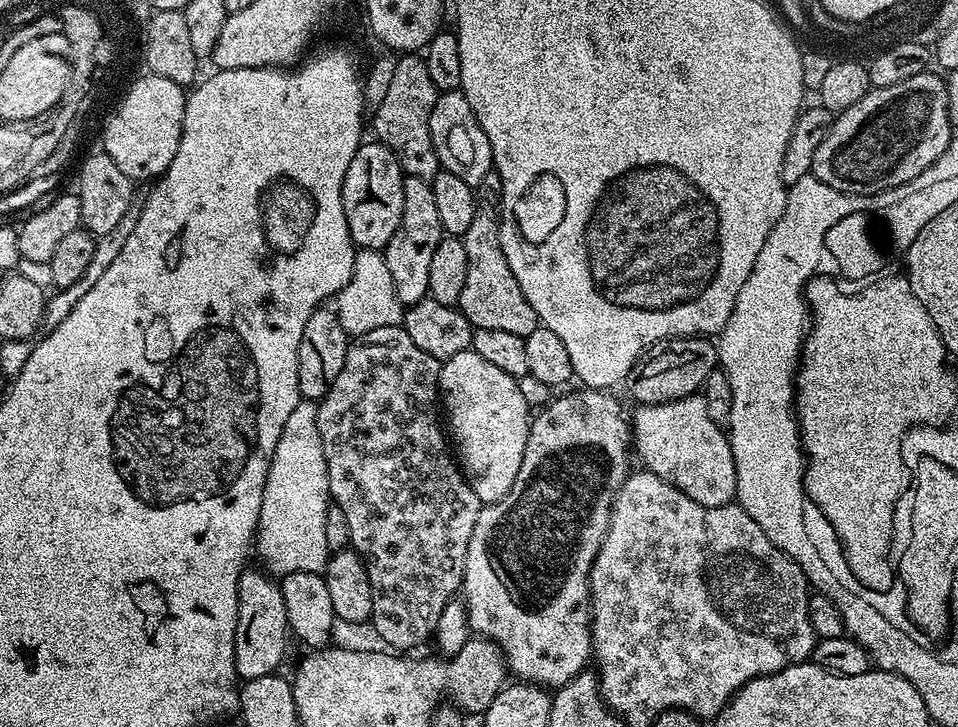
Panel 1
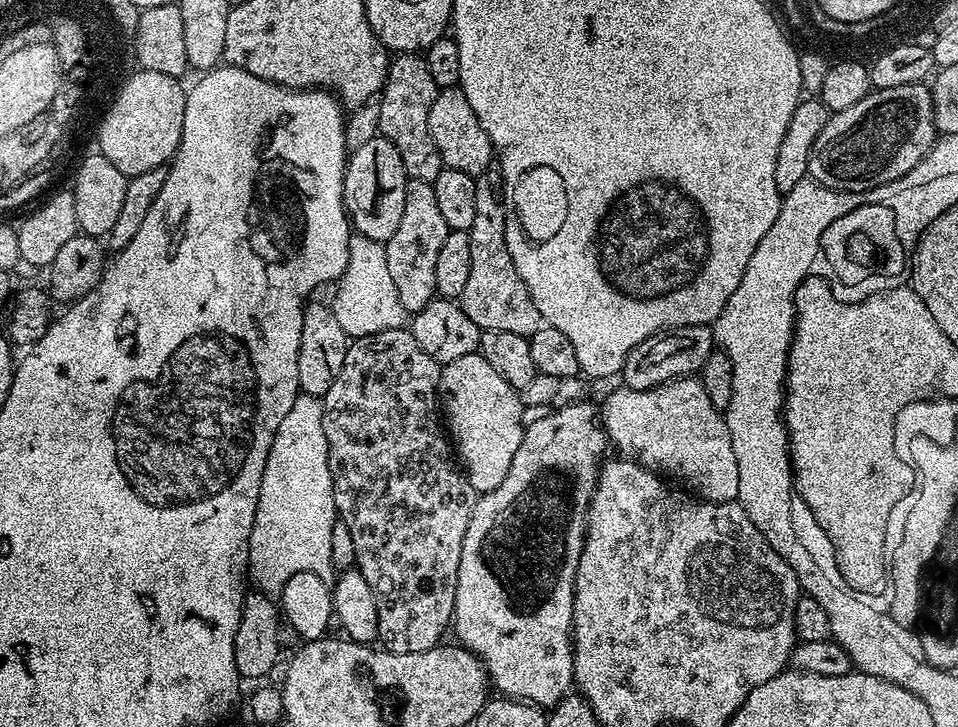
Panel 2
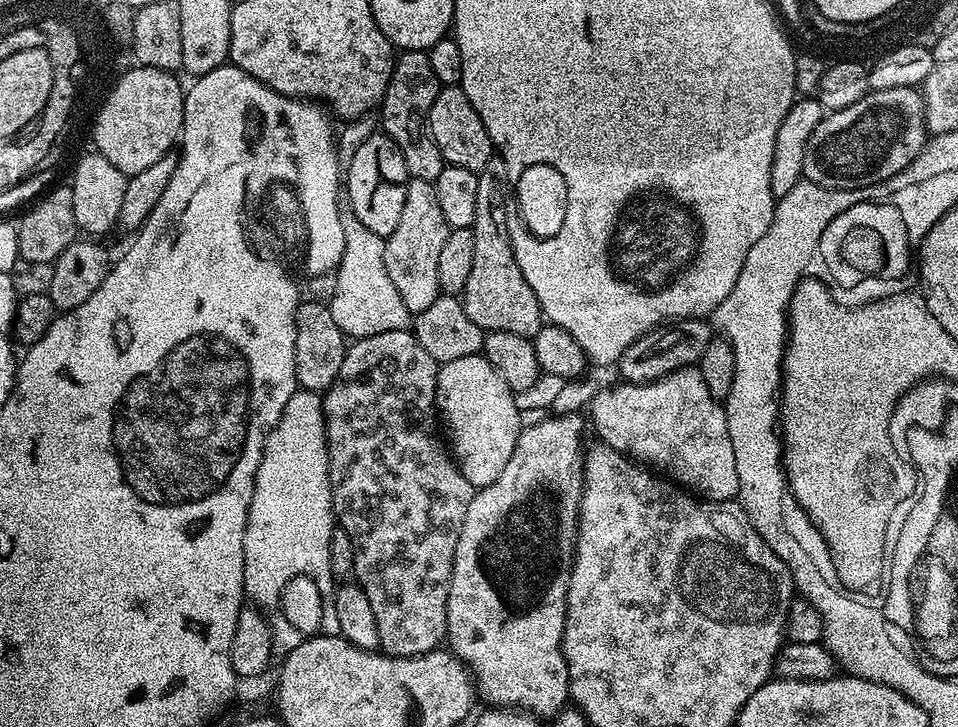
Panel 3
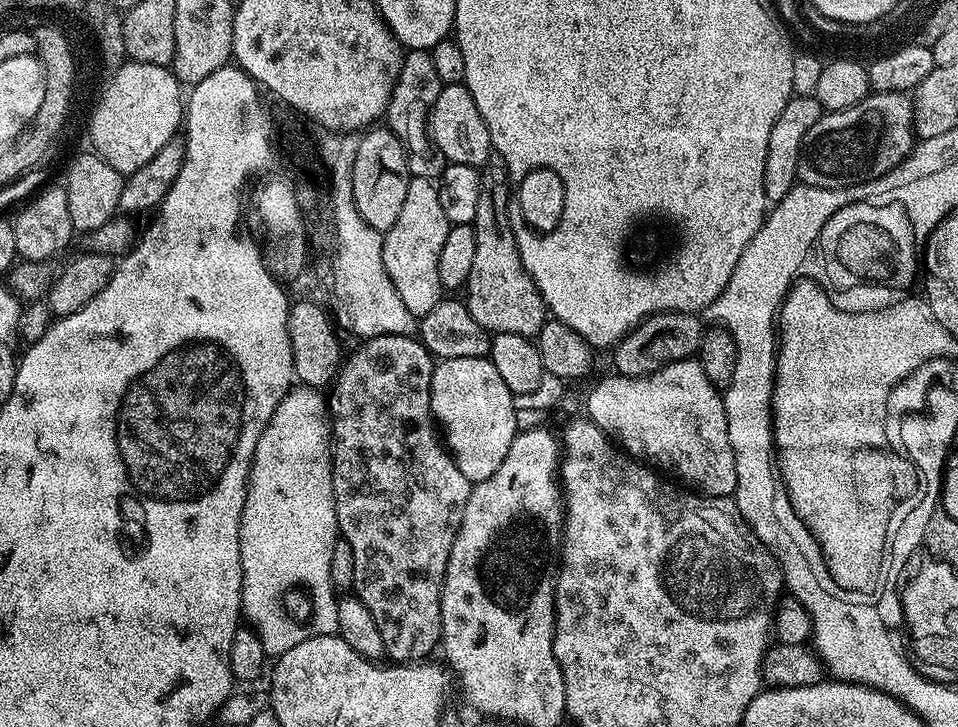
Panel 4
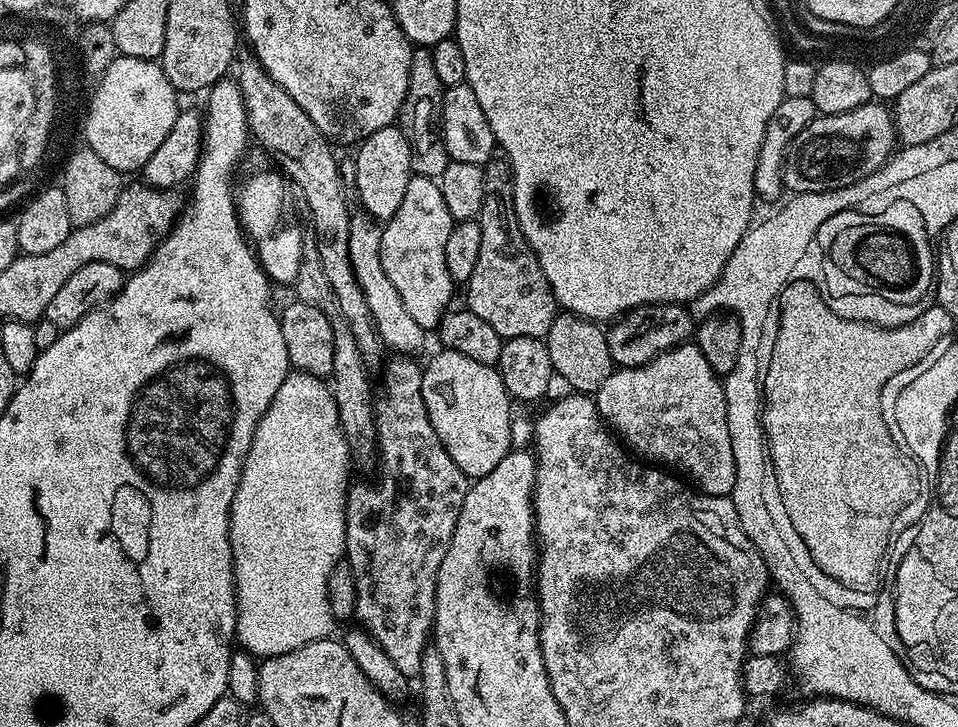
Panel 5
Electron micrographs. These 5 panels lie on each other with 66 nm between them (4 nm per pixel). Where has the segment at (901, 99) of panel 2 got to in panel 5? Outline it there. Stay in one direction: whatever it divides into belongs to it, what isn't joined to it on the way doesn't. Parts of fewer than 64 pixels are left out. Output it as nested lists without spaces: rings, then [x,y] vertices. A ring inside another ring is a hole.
[[[869,102],[842,114],[817,115],[788,148],[784,159],[785,189],[795,194],[850,186],[878,171],[894,154],[897,144],[896,124],[887,103]]]

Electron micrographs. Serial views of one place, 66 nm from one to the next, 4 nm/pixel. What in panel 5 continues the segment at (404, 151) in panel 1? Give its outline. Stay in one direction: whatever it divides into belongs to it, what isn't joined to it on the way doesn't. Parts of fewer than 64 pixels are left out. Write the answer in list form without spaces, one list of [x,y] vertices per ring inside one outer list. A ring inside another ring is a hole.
[[[417,47],[412,53],[410,86],[406,90],[406,98],[400,107],[398,126],[402,134],[406,134],[406,142],[410,142],[413,173],[435,181],[439,181],[442,170],[446,170],[449,162],[440,123],[440,107],[444,101],[444,89],[443,82],[438,79],[438,73],[434,71],[431,47]]]

